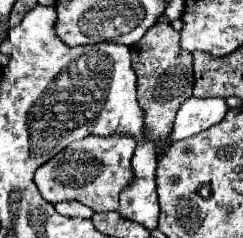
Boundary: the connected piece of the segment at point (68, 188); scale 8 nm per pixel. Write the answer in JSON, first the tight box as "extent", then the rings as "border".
{"extent":[34,134,136,212],"border":[[[90,134],[84,140],[72,142],[72,146],[64,148],[58,156],[40,166],[34,182],[42,198],[50,204],[64,200],[78,200],[90,206],[94,212],[118,210],[118,196],[134,178],[130,164],[134,150],[136,150],[136,140],[132,136],[112,134],[100,138]]]}

